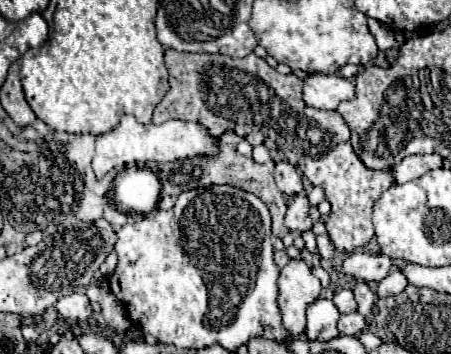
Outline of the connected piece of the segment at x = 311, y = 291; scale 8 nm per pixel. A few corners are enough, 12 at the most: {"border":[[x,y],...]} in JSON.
{"border":[[305,260],[281,268],[277,304],[293,338],[305,332],[307,304],[321,282]]}

